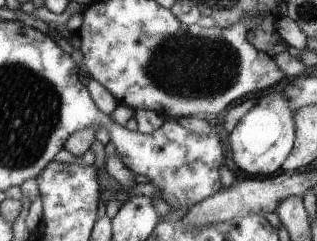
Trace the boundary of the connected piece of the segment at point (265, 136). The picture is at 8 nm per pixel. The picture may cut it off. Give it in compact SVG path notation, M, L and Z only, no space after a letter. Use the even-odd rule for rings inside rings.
M285 89L282 92L274 90L254 101L254 106L240 119L229 135L232 159L242 175L265 178L281 172L282 165L296 144L294 115L296 111L290 107Z

